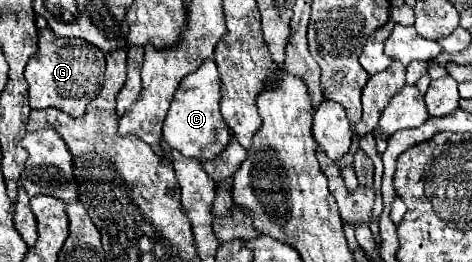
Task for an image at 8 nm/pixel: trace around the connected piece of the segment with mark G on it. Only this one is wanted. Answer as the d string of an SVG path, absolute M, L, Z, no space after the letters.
M42 29L38 41L38 51L30 57L24 77L30 85L30 107L32 109L48 109L56 107L72 117L80 117L86 111L86 105L100 93L104 83L104 53L80 39L60 39L52 33L52 29Z

